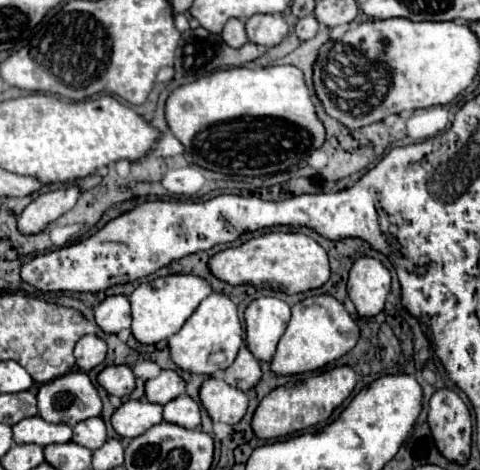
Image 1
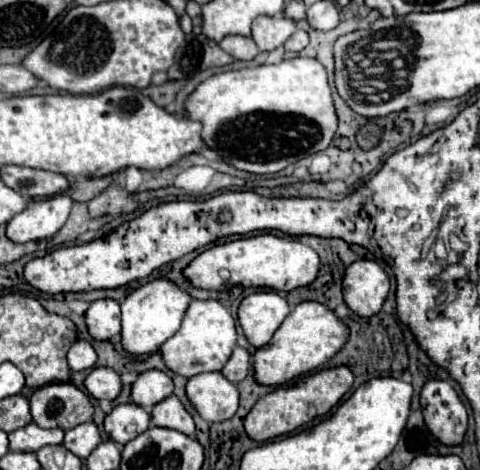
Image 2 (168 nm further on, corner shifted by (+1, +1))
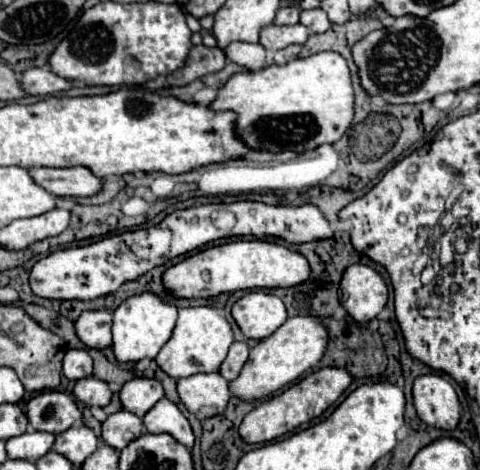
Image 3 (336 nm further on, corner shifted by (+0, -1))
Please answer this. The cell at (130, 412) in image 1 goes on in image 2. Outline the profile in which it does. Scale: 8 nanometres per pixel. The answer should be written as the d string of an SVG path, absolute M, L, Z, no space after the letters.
M118 404L104 420L104 428L106 434L118 442L118 444L126 444L132 438L136 438L136 434L142 434L144 430L148 430L150 426L150 414L138 406L138 404Z

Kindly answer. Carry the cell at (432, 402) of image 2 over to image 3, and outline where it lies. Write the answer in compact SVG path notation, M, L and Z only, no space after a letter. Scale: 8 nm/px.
M417 376L413 382L413 402L417 416L435 428L453 430L459 424L459 400L453 386L437 376Z

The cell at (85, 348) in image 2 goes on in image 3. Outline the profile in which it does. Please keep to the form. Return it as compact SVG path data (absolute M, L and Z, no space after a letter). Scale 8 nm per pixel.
M67 350L63 358L63 374L69 380L89 378L93 374L93 360L85 350Z

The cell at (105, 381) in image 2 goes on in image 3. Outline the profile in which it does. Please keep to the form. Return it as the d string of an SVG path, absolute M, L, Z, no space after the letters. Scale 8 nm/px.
M83 378L75 382L73 394L85 404L85 406L107 406L111 400L111 390L103 380L97 378Z

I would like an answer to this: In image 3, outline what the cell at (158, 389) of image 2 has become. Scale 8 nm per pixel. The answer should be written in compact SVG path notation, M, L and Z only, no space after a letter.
M151 378L129 380L119 390L119 400L121 400L123 408L137 414L139 418L145 416L163 396L165 396L163 386Z

